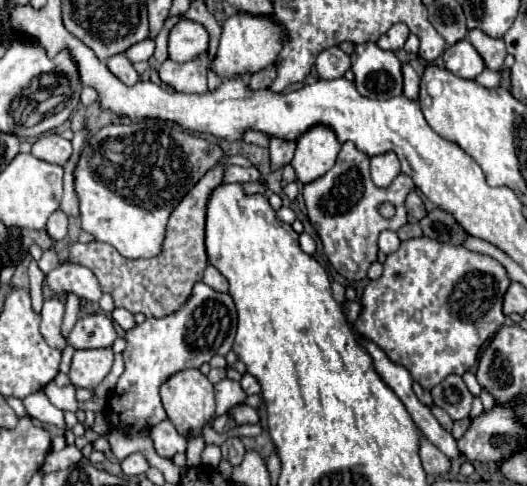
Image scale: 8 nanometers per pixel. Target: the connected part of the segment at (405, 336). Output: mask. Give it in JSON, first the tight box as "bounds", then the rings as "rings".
{"bounds":[355,238,511,390],"rings":[[[409,238],[399,250],[389,254],[383,264],[383,276],[371,280],[363,292],[363,312],[355,320],[355,330],[375,342],[391,362],[407,368],[411,378],[425,390],[437,386],[449,374],[463,374],[475,362],[481,346],[499,330],[505,320],[503,298],[511,284],[507,270],[491,256],[437,244],[437,240]]]}

